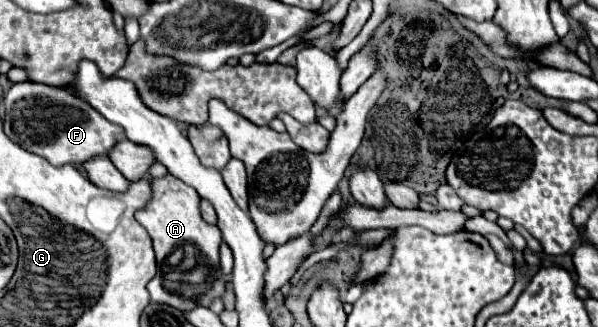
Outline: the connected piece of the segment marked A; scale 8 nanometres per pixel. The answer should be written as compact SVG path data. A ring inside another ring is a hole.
M167 175L153 179L151 201L135 213L135 219L153 239L157 255L157 275L147 285L153 303L165 303L179 311L189 311L197 305L209 307L213 299L219 299L225 293L225 281L219 265L219 245L223 237L217 225L203 221L199 201L201 197L197 197L193 187L177 181L173 175Z

